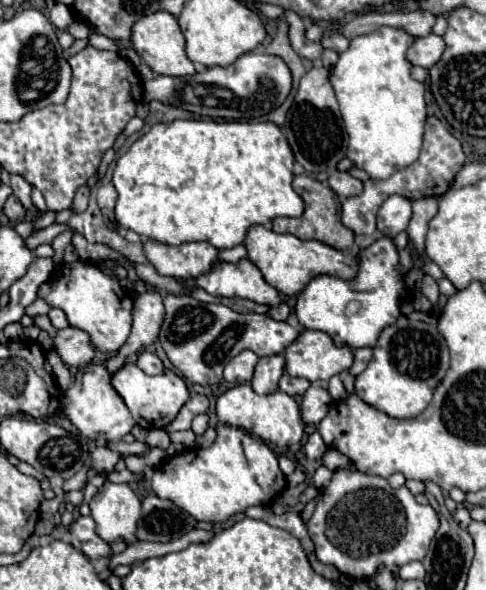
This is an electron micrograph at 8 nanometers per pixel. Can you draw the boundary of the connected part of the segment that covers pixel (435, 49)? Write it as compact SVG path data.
M430 34L430 36L418 38L418 40L410 46L410 50L408 50L408 60L410 60L414 66L432 68L432 66L442 58L444 48L446 48L446 44L444 44L442 36Z

